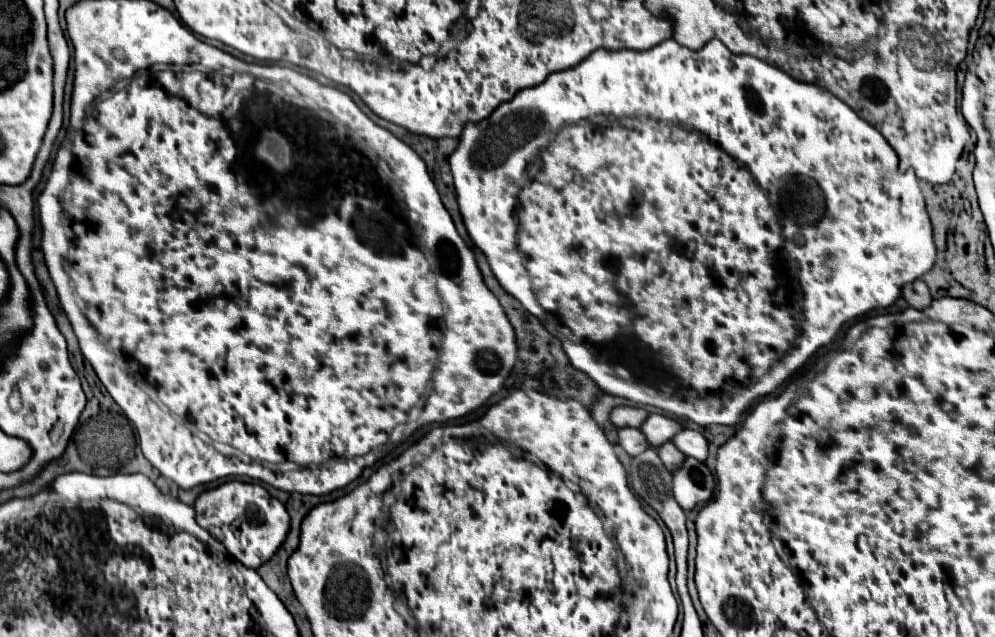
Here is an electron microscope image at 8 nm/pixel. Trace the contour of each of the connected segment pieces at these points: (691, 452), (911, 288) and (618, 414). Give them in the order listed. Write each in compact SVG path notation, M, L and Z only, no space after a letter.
M682 429L678 435L674 435L672 443L688 457L706 461L708 457L708 441L704 439L704 435L700 431L694 429Z
M916 279L916 281L908 283L908 285L904 285L902 287L902 297L908 301L910 307L920 309L920 311L926 309L930 305L930 301L932 301L930 291L928 291L928 287L926 287L926 283L922 279Z
M616 407L612 413L610 413L610 421L616 425L616 427L640 427L644 421L646 421L648 413L646 409L640 409L640 407Z

